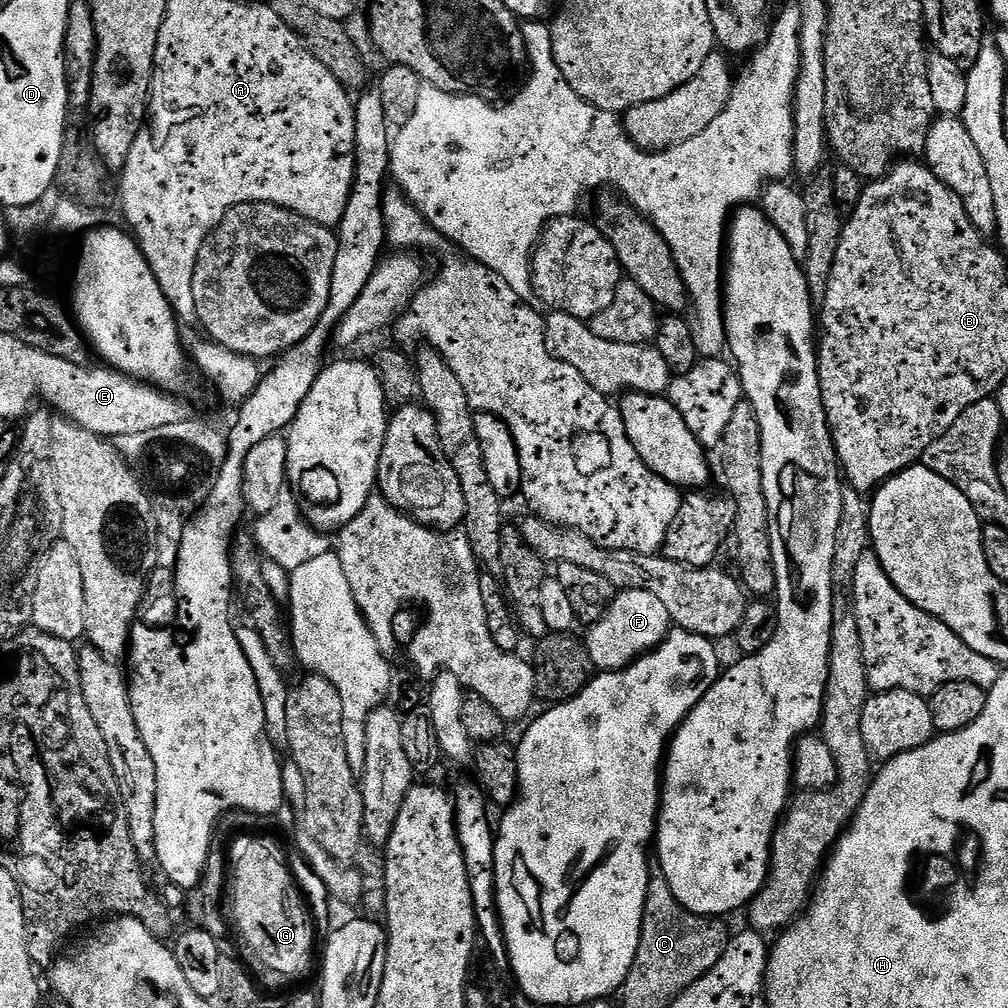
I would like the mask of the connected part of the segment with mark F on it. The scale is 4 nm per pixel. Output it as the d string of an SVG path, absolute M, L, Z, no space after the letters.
M633 588L617 591L604 617L587 629L586 645L594 668L600 672L619 672L627 668L639 656L657 648L672 627L666 606L662 606L662 601L654 598L654 594Z

